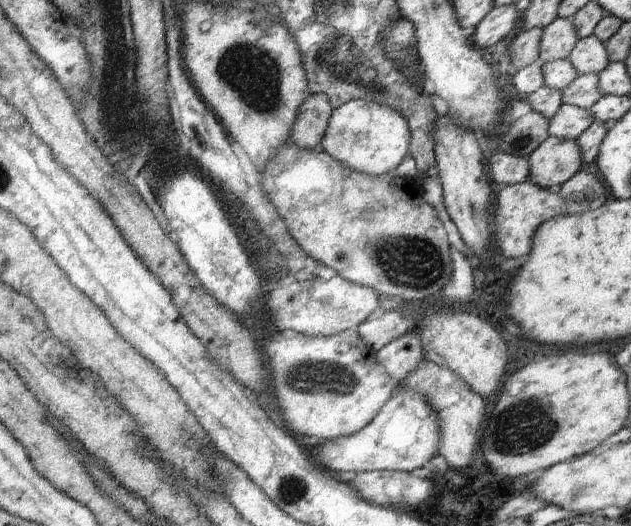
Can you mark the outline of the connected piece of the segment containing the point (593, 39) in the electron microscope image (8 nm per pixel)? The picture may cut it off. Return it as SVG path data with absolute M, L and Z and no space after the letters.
M595 35L579 39L567 59L580 75L597 75L610 63L605 44Z

